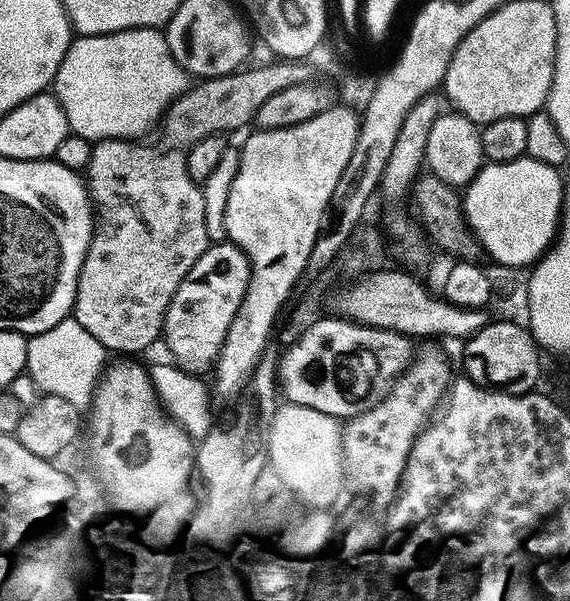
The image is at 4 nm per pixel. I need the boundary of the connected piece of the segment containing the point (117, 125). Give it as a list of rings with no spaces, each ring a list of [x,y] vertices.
[[[144,26],[143,28],[131,28],[130,30],[120,30],[114,34],[86,34],[84,36],[74,37],[69,43],[67,52],[63,56],[63,64],[59,64],[59,72],[53,78],[51,87],[52,93],[57,95],[59,104],[65,109],[66,116],[69,117],[69,129],[74,134],[83,136],[90,140],[104,140],[107,138],[119,138],[122,140],[132,139],[134,136],[132,126],[133,122],[129,118],[125,118],[125,114],[129,114],[132,110],[157,110],[162,109],[161,106],[161,78],[165,78],[169,73],[175,70],[173,54],[169,51],[169,39],[160,29],[152,26]]]

